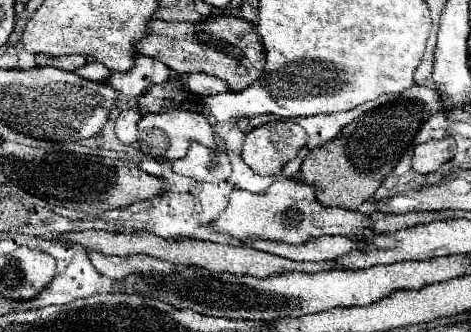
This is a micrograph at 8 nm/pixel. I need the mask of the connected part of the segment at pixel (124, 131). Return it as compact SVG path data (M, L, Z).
M136 108L124 110L124 112L116 118L116 136L118 136L118 140L120 140L122 144L130 146L130 144L136 142L136 134L138 134L136 124L138 124L140 118L142 118L142 116L138 114Z

